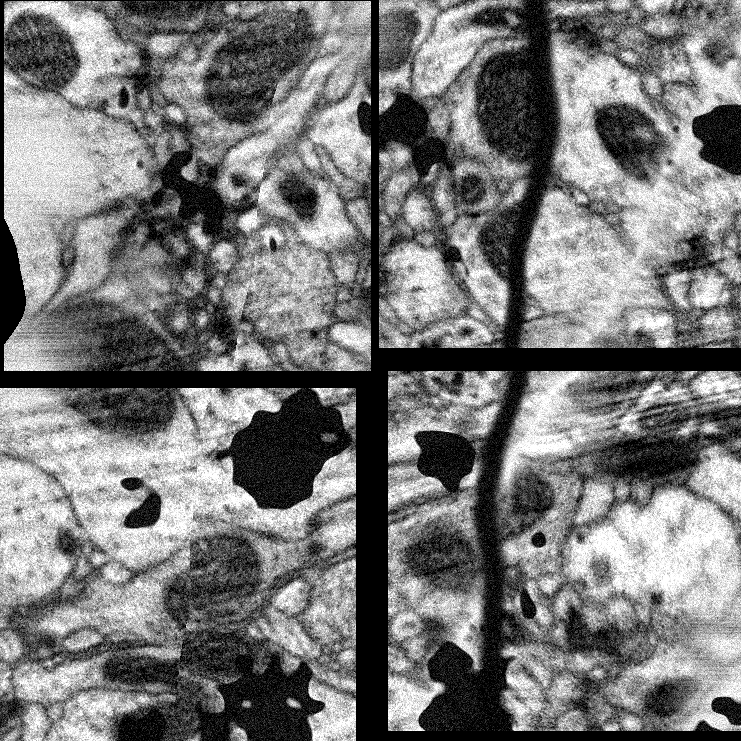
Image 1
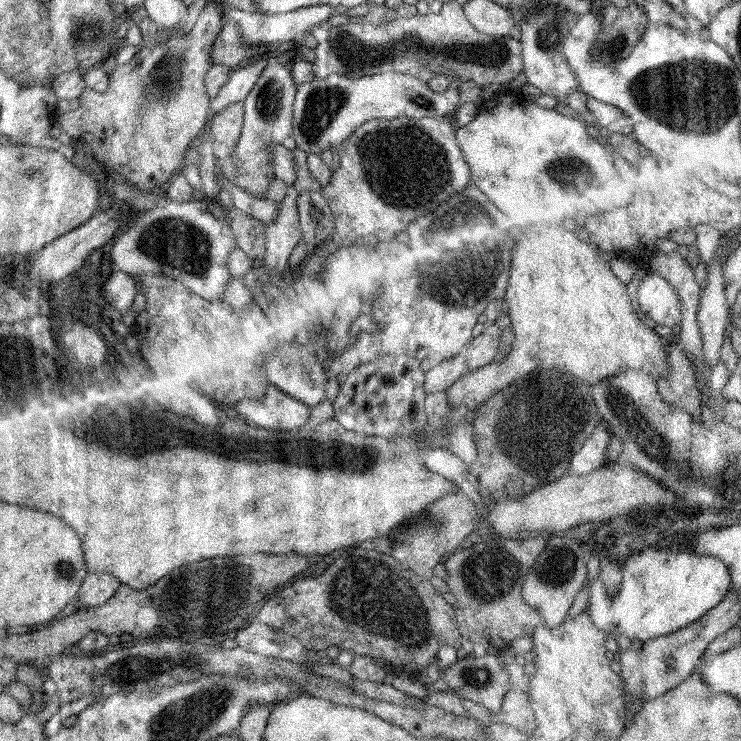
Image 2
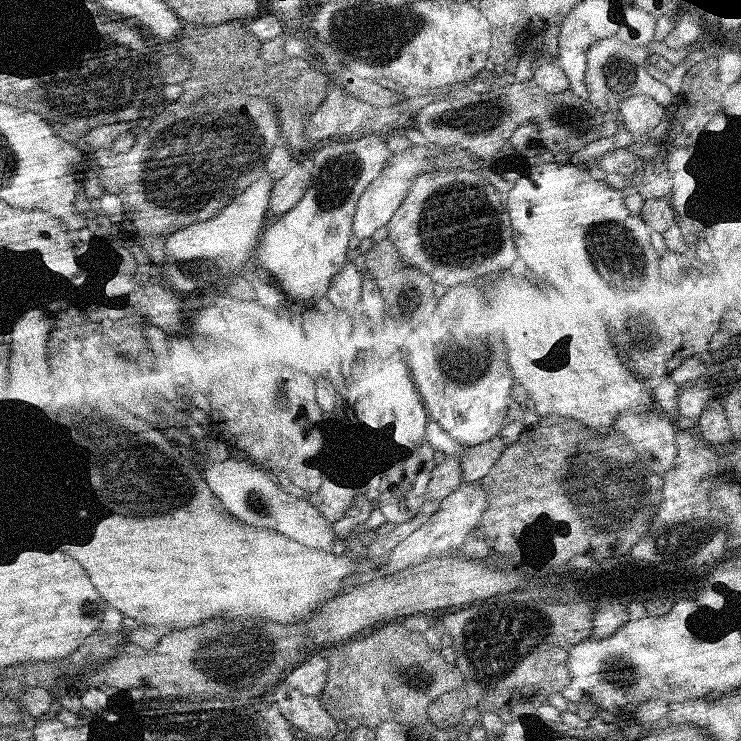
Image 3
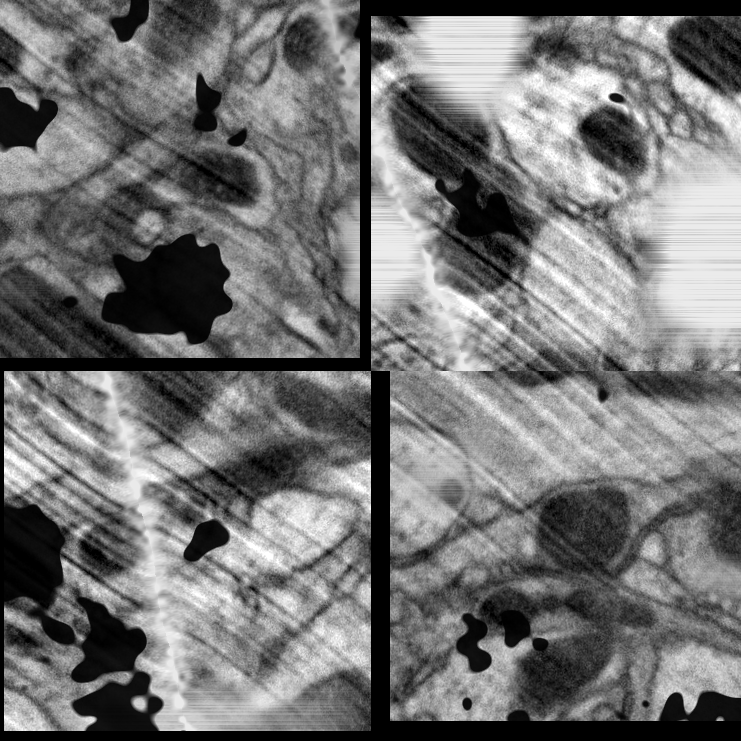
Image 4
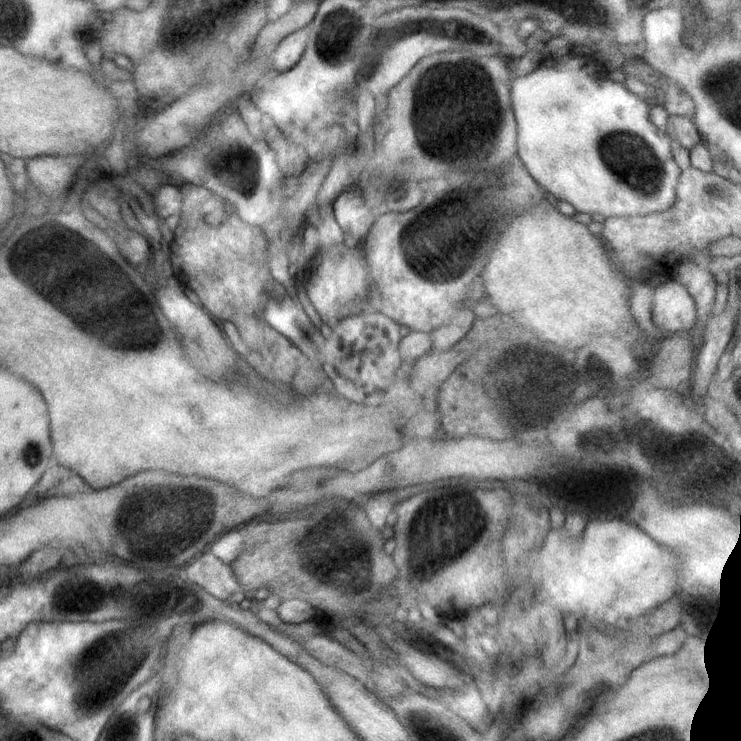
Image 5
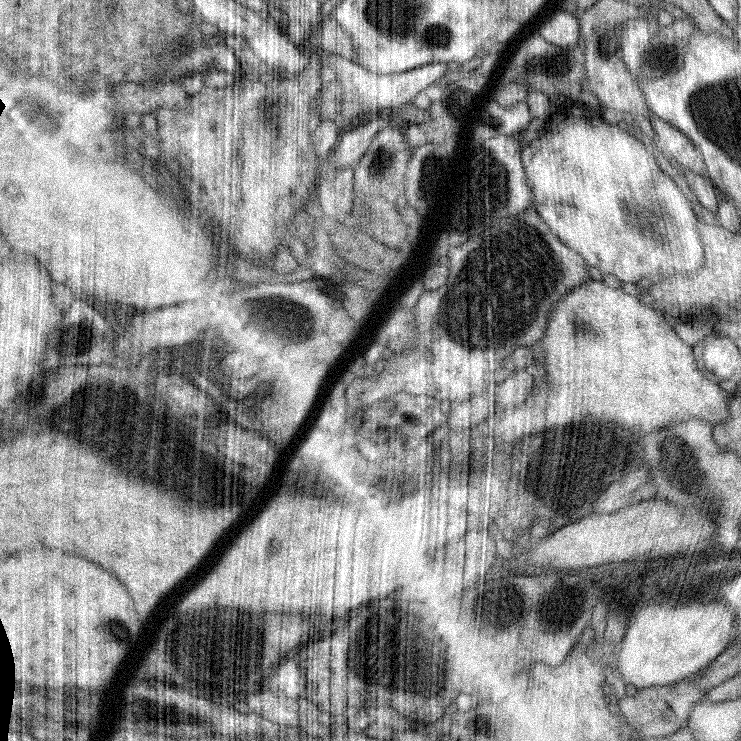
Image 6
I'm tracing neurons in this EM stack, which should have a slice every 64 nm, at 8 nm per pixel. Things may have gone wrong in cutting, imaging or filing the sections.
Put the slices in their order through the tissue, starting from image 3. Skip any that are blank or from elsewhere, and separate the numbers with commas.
3, 1, 5, 4, 2, 6

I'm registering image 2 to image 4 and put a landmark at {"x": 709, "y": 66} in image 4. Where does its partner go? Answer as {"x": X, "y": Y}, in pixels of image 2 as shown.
{"x": 673, "y": 115}

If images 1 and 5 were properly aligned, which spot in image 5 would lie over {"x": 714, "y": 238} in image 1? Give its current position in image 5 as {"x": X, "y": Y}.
{"x": 689, "y": 262}

